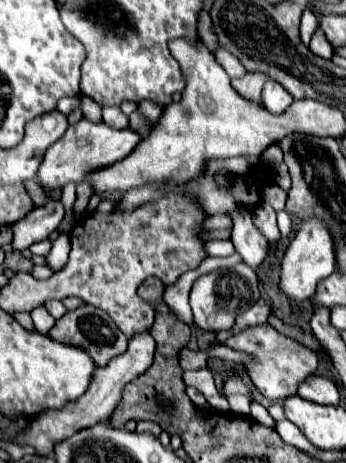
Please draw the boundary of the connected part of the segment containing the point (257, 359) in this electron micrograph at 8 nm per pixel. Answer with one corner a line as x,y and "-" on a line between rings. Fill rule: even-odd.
258,324
258,326
248,326
240,330
238,334
230,336
228,340
222,342
224,346
248,354
252,360
242,362
240,366
244,372
250,376
252,384
258,388
258,392
268,398
268,400
284,400
288,396
294,396
298,390
298,384
302,384
308,376
312,376
318,368
318,356
316,352
308,350
294,338
288,338
286,334
280,334
276,328
270,324

